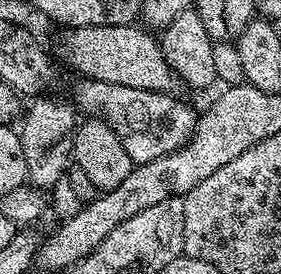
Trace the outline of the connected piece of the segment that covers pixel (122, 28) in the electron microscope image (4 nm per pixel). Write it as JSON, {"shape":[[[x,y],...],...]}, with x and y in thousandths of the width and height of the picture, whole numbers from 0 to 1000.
{"shape":[[[484,84],[249,99],[217,175],[249,241],[292,263],[292,281],[409,314],[466,314],[466,328],[612,339],[623,281],[580,212],[562,135],[512,99],[488,99]]]}

